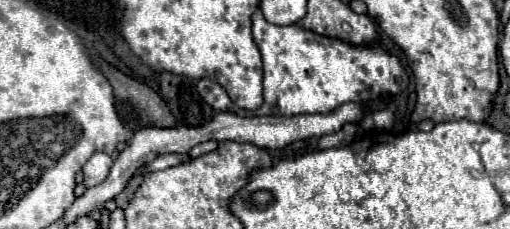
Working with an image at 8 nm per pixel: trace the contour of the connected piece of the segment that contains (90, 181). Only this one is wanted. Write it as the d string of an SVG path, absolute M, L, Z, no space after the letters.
M94 153L86 165L82 167L82 173L84 173L84 185L86 187L96 187L100 185L108 173L110 173L110 165L112 165L112 159L108 153Z

